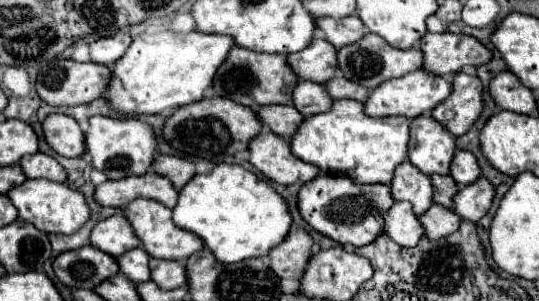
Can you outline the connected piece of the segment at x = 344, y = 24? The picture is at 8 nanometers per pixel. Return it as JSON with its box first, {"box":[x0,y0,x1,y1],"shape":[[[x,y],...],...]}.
{"box":[317,16,367,46],"shape":[[[347,16],[347,18],[317,18],[317,26],[327,34],[327,40],[335,46],[349,46],[349,42],[359,42],[365,34],[367,28],[357,16]]]}

